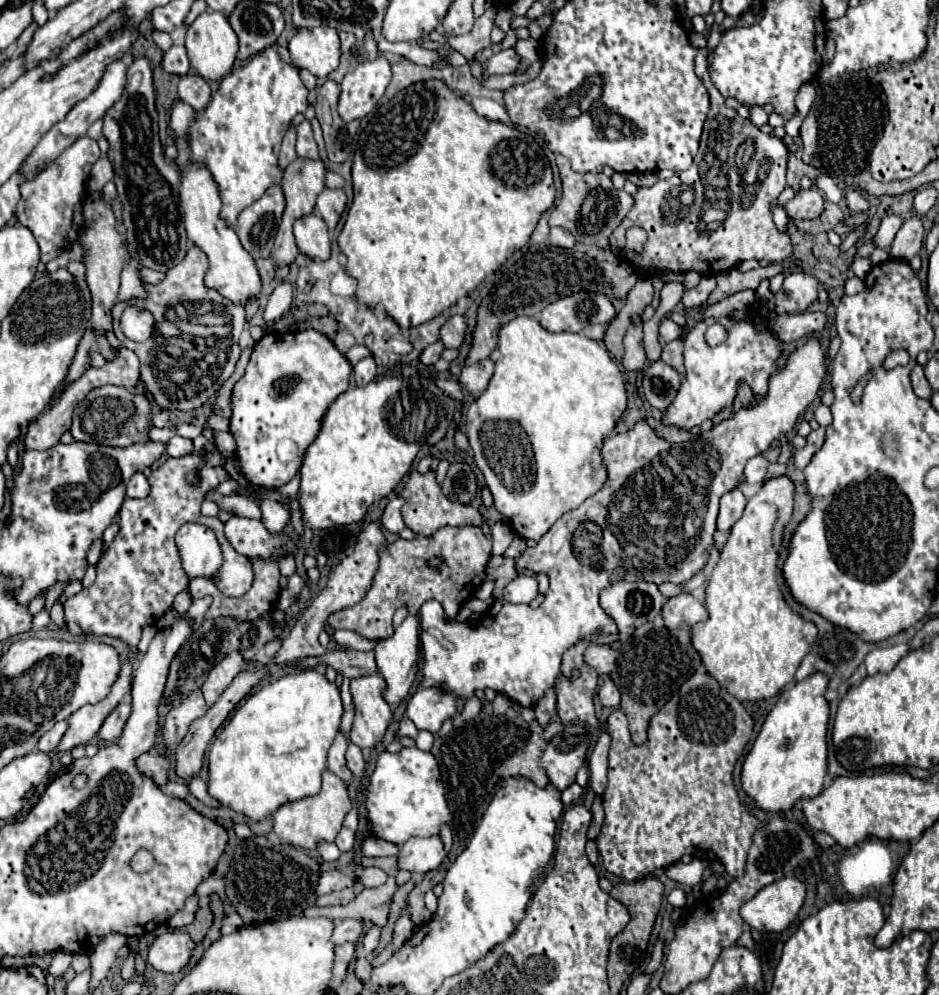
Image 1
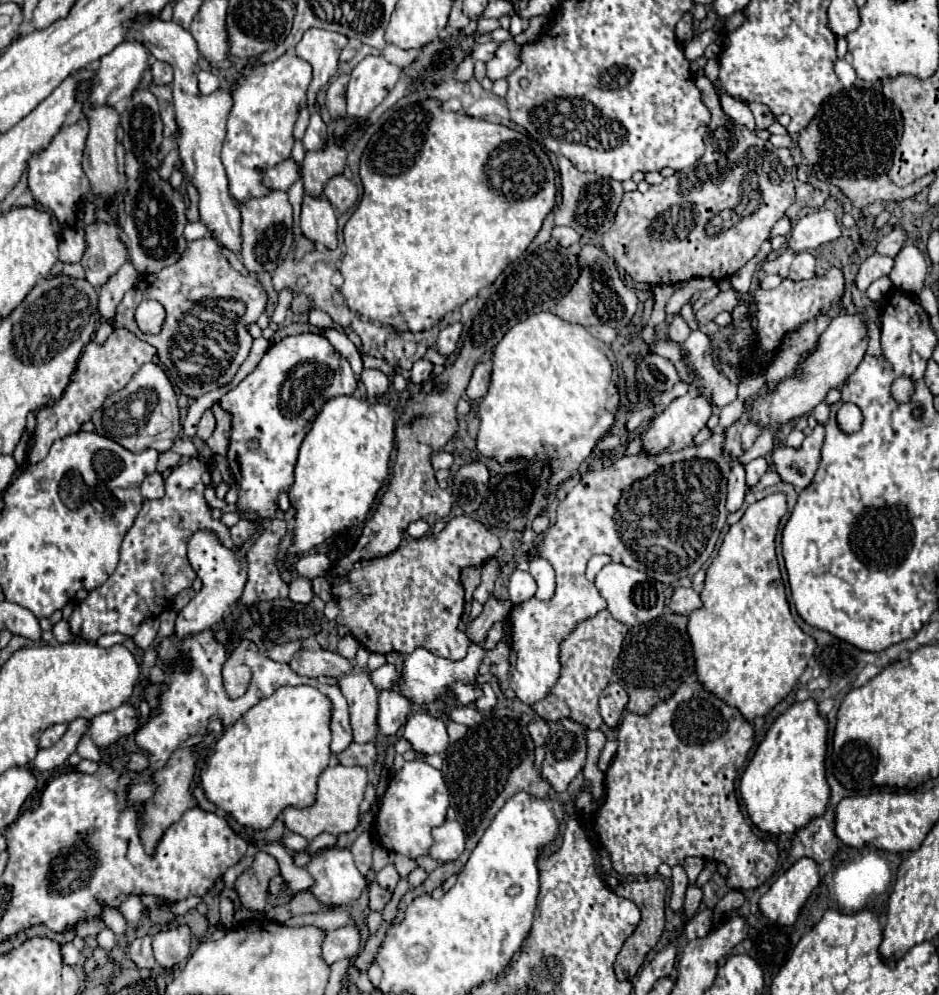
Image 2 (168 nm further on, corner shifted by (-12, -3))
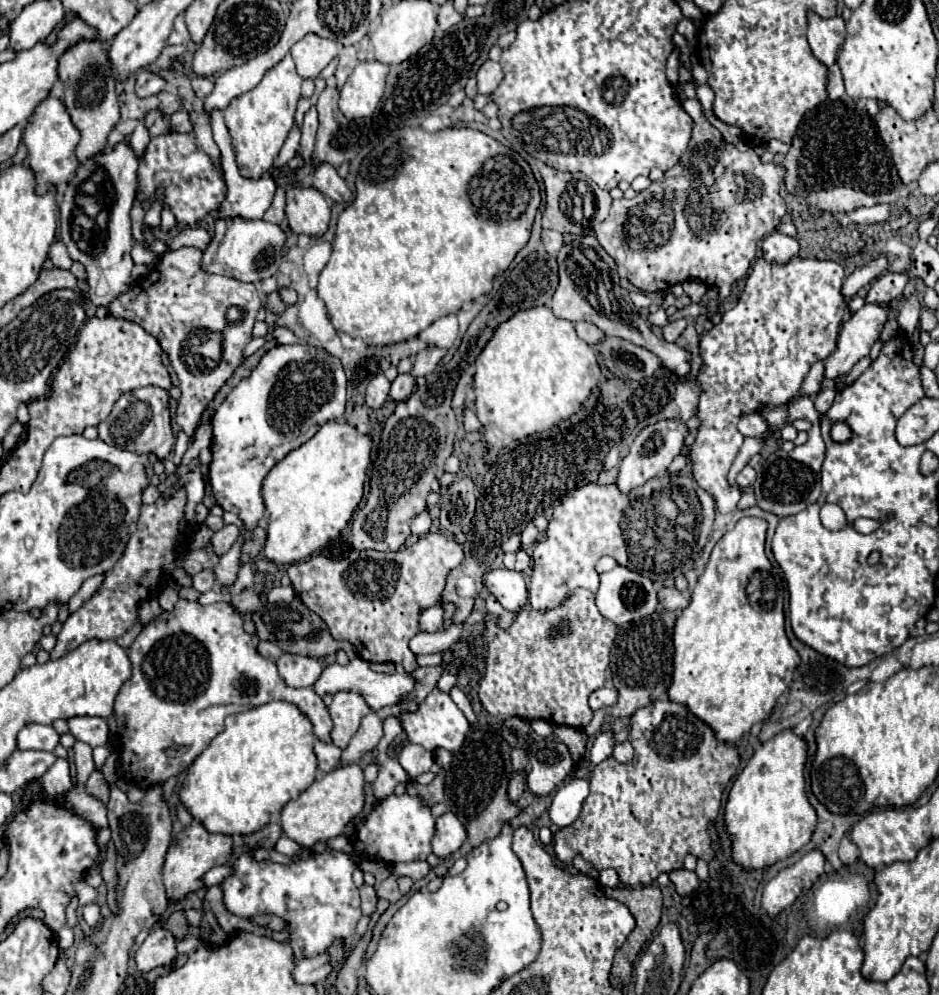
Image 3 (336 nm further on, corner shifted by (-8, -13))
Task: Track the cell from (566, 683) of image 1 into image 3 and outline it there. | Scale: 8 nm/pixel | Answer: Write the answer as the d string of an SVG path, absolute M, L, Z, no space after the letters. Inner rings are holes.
M575 589L573 595L561 603L561 607L549 611L535 611L531 607L517 611L513 623L507 629L499 625L495 615L485 613L485 637L489 653L485 661L485 677L481 679L479 687L483 709L501 721L507 717L521 717L525 721L545 719L557 725L569 725L577 729L585 727L593 715L587 697L605 683L605 671L609 666L615 633L617 625L599 613L595 605L595 593L587 589ZM553 631L559 635L555 637Z

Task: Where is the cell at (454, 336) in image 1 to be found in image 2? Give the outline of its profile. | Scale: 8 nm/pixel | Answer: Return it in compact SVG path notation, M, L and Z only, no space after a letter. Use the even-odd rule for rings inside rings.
M453 323L449 327L445 327L439 337L437 337L437 349L443 353L443 355L451 355L455 349L457 349L457 341L461 337L461 331L463 331L463 325L461 323Z

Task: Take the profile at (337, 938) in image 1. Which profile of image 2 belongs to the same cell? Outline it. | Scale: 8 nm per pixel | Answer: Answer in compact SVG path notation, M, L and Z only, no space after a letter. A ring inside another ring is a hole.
M349 923L345 927L327 933L323 941L323 959L329 965L333 965L339 959L357 957L359 947L361 947L361 933L355 923Z

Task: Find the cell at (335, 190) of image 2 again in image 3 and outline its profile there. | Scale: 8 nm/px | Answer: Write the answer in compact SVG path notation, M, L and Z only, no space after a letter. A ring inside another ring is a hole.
M319 163L313 169L313 187L317 187L325 197L329 197L331 201L349 201L351 199L351 191L345 183L345 179L339 177L337 169L331 163Z

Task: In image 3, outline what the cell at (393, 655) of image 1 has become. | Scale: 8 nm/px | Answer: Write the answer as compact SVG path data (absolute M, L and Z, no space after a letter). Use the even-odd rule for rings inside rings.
M375 713L365 715L357 733L341 753L341 765L357 763L361 757L365 757L377 747L381 737L383 737L383 721Z

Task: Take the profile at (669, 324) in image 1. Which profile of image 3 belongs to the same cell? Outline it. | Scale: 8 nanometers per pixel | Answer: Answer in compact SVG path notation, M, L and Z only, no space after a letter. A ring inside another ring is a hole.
M677 319L677 321L669 321L665 327L663 327L663 337L665 337L665 341L675 341L681 333L683 333L683 329L687 327L687 319Z

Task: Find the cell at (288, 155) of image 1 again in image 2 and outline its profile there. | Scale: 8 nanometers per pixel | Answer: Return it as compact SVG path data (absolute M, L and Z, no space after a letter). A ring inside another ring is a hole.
M293 157L281 161L279 165L275 165L273 169L269 169L265 173L265 185L271 187L271 189L281 189L281 191L287 191L297 179L301 177L301 169L299 165L293 161Z

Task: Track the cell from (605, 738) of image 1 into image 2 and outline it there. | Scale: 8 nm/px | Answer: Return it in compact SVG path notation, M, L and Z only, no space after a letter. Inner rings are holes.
M617 683L607 685L607 689L599 697L599 711L601 711L603 721L609 725L609 729L613 729L613 731L617 729L615 725L619 725L621 713L625 711L625 707L627 707L625 689Z

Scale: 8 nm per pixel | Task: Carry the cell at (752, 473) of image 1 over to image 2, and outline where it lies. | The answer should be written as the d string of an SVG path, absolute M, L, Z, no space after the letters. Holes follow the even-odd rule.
M763 457L753 459L745 465L745 471L747 471L747 487L755 487L763 477L763 473L767 471L767 461Z

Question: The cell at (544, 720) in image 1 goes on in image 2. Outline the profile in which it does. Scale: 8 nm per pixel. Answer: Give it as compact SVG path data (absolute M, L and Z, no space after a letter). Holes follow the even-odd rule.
M537 719L535 723L529 725L529 733L531 733L533 743L539 747L539 745L545 743L545 739L547 739L549 733L551 733L551 729L549 729L549 723L547 723L545 719Z

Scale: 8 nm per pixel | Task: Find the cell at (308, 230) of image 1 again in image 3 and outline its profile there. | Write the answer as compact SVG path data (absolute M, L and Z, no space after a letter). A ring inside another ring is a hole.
M289 185L287 187L287 205L285 205L287 221L293 233L307 233L307 235L323 235L329 227L331 207L315 187L301 187Z

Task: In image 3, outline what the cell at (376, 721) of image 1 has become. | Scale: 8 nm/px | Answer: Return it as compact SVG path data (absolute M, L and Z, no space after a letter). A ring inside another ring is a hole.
M341 691L333 695L333 703L329 705L329 715L333 719L331 739L337 747L347 747L349 739L355 735L361 719L369 713L369 705L359 693Z

